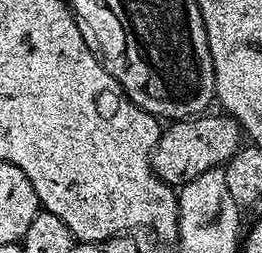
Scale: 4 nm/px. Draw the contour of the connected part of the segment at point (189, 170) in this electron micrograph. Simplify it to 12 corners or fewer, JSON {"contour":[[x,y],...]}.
{"contour":[[225,112],[173,120],[153,171],[180,188],[224,167],[243,131]]}

